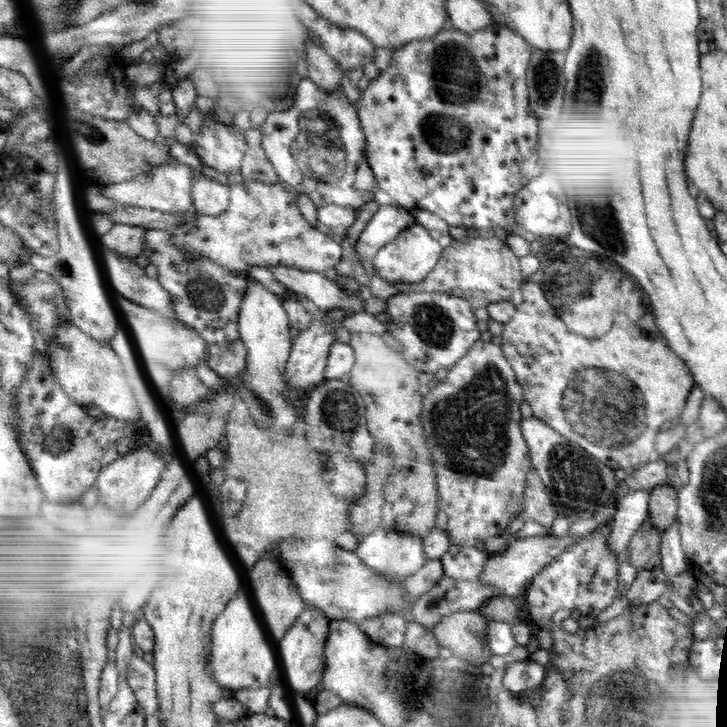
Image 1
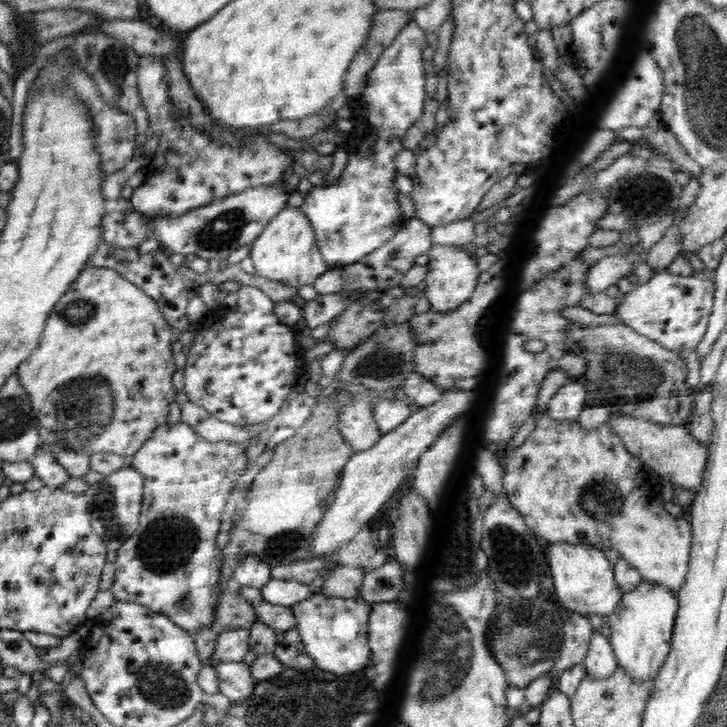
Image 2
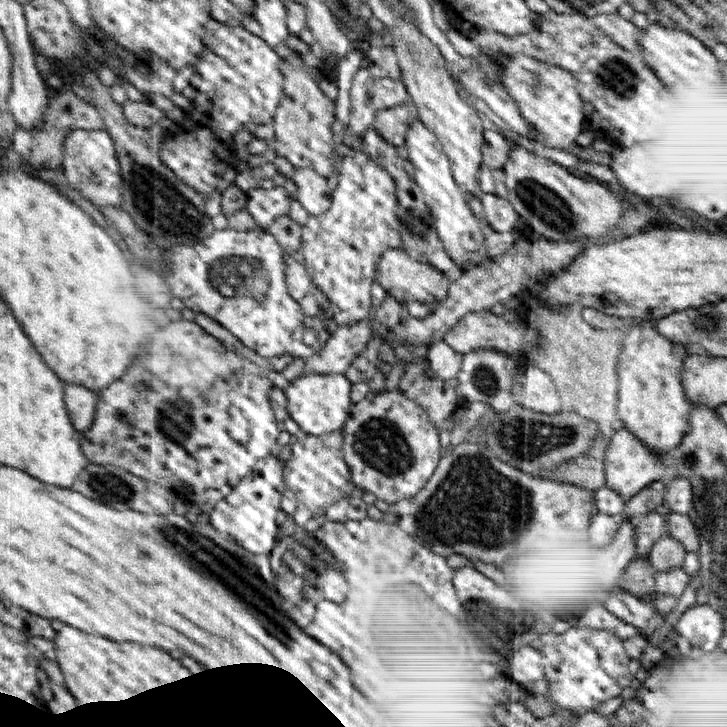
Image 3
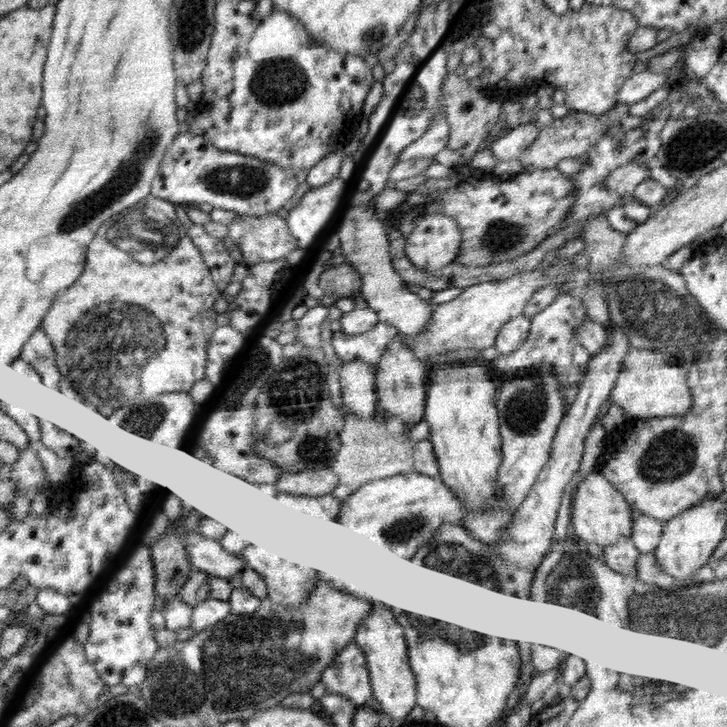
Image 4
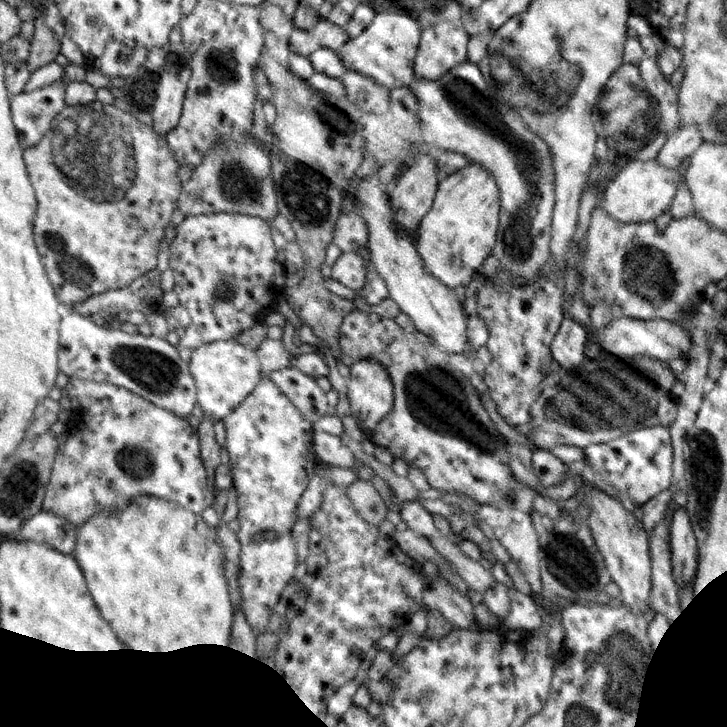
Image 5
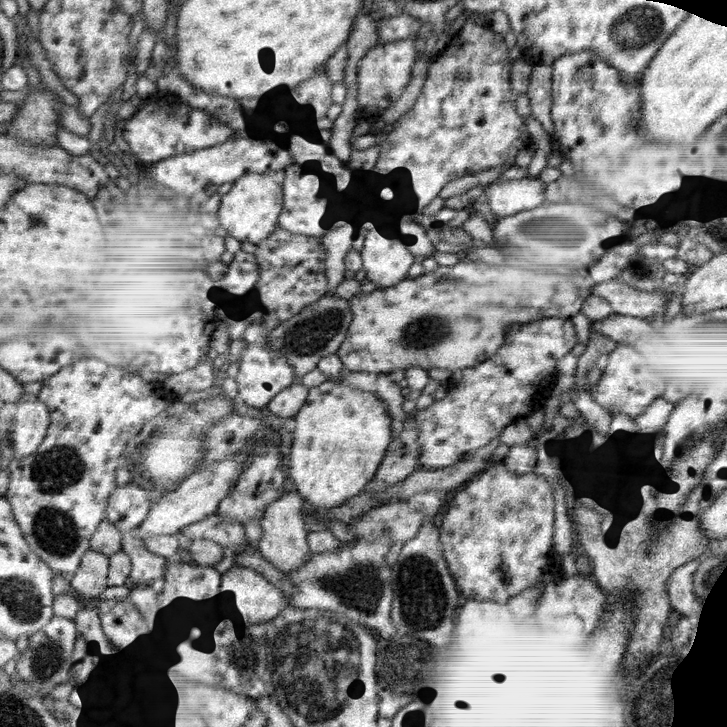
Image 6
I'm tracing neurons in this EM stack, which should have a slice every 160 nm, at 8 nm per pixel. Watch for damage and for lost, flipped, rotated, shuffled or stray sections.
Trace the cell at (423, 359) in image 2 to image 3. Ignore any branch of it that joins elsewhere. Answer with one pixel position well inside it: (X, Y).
(342, 245)

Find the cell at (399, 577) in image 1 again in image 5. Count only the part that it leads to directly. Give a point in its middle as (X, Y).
(387, 50)

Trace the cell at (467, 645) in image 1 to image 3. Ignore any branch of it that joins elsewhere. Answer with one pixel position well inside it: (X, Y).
(667, 553)

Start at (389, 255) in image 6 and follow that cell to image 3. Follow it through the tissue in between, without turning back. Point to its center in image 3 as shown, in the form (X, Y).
(407, 279)

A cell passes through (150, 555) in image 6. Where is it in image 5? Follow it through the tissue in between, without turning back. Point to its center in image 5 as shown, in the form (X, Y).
(326, 33)

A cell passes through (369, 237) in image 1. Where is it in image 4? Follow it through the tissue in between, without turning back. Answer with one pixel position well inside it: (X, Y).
(365, 241)

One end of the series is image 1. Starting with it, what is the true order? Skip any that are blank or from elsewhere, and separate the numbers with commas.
1, 3, 4, 5, 2, 6

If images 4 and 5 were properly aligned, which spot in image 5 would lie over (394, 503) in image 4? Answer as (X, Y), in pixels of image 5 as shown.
(440, 112)

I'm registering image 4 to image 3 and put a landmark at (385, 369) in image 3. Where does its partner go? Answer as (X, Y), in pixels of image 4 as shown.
(331, 263)

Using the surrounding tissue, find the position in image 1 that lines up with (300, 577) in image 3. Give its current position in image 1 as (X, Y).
(584, 278)

